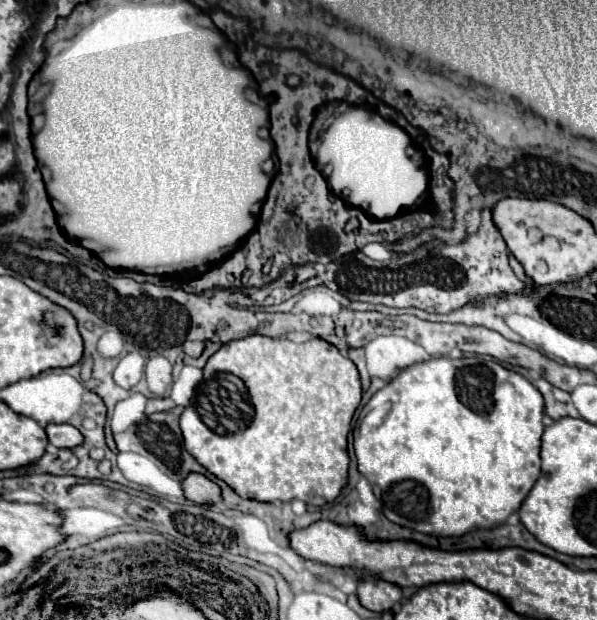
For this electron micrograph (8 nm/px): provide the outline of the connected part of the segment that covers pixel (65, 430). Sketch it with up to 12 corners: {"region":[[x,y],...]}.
{"region":[[67,423],[47,425],[49,443],[73,449],[83,441]]}

